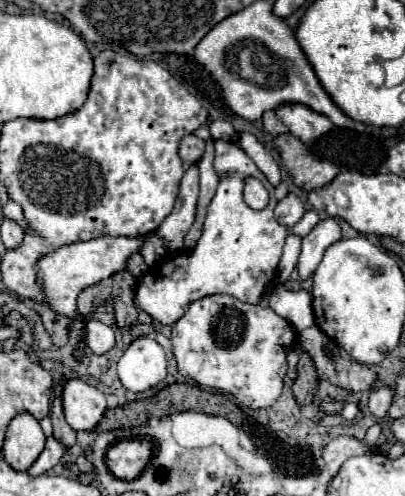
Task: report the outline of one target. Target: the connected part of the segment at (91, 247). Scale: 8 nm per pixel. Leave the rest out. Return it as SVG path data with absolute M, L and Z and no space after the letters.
M99 237L91 241L79 241L65 247L59 247L47 255L41 255L35 263L37 269L37 283L45 295L53 313L67 315L75 321L85 321L85 315L77 311L77 293L85 285L95 285L97 281L111 277L113 273L125 269L125 261L141 249L141 237Z

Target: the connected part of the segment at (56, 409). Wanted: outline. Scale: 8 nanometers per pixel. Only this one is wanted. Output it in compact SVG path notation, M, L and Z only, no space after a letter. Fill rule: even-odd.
M61 385L55 391L55 401L53 401L53 409L51 409L51 421L53 421L53 437L63 443L65 449L75 445L75 431L69 427L69 423L63 417L63 409L61 409Z

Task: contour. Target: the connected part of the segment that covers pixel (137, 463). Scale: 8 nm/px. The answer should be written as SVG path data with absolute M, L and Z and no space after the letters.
M121 439L109 445L105 463L119 479L137 479L153 455L153 441L145 439Z

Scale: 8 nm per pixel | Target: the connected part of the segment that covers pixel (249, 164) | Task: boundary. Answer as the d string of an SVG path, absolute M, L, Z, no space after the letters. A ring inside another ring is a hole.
M215 141L215 171L219 175L219 187L207 207L203 233L195 247L187 253L161 257L159 263L139 279L135 303L161 325L173 325L185 315L189 303L213 293L233 295L245 303L259 303L265 295L267 283L277 277L285 237L289 233L305 237L305 233L309 233L319 221L317 211L307 211L293 229L279 225L273 219L273 209L277 203L273 193L275 187L257 169L253 159L247 157L247 153L233 141ZM247 175L259 177L269 191L269 205L261 211L247 207L243 201L243 179Z

